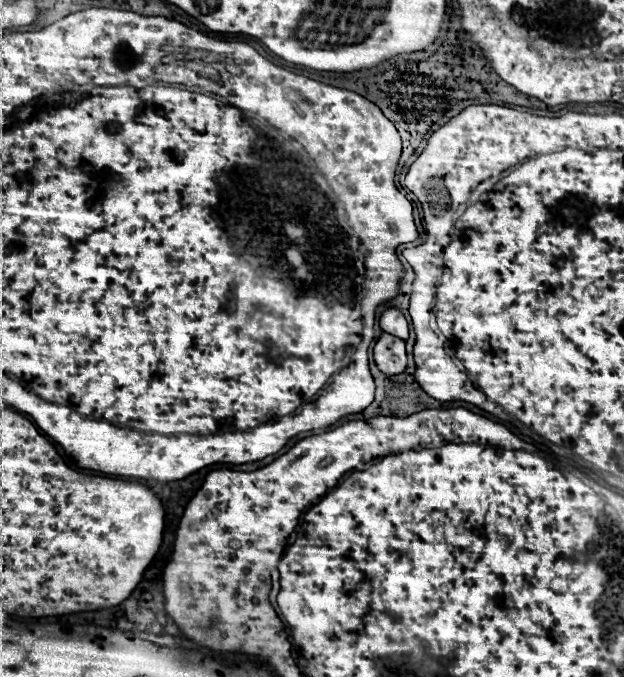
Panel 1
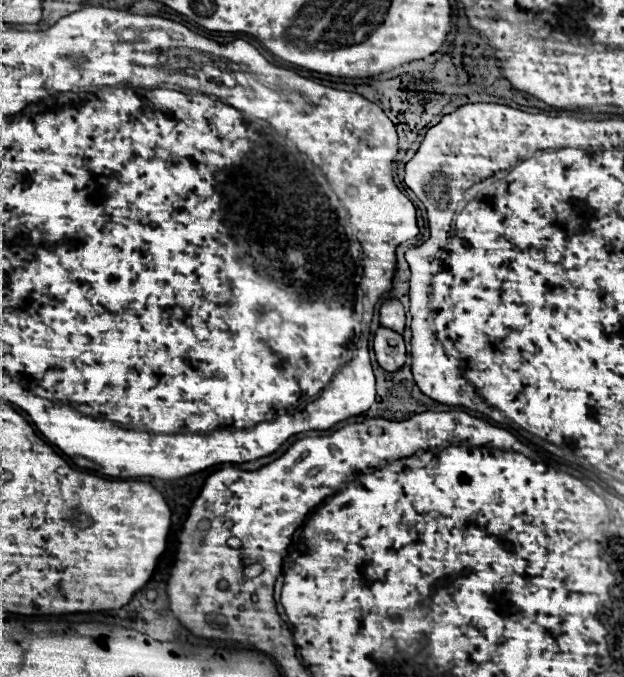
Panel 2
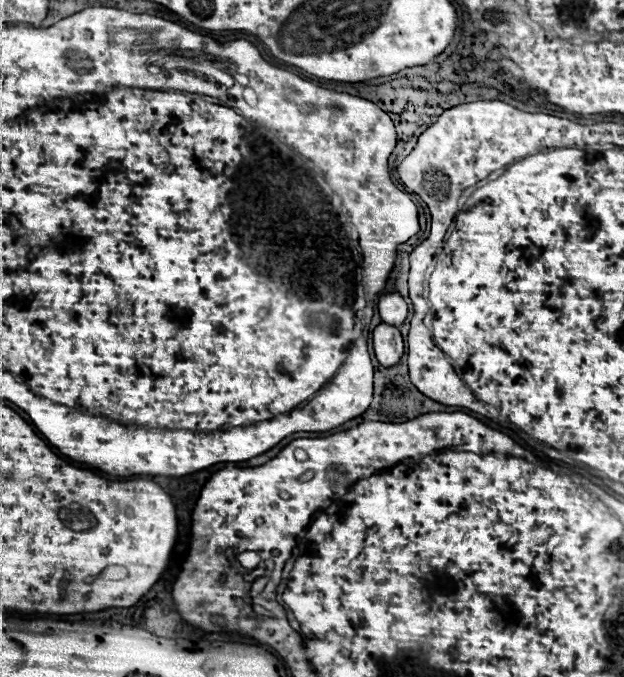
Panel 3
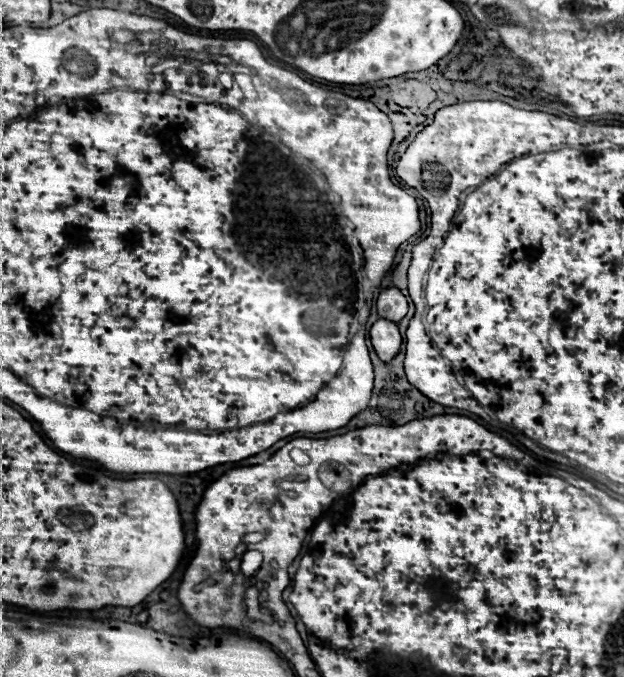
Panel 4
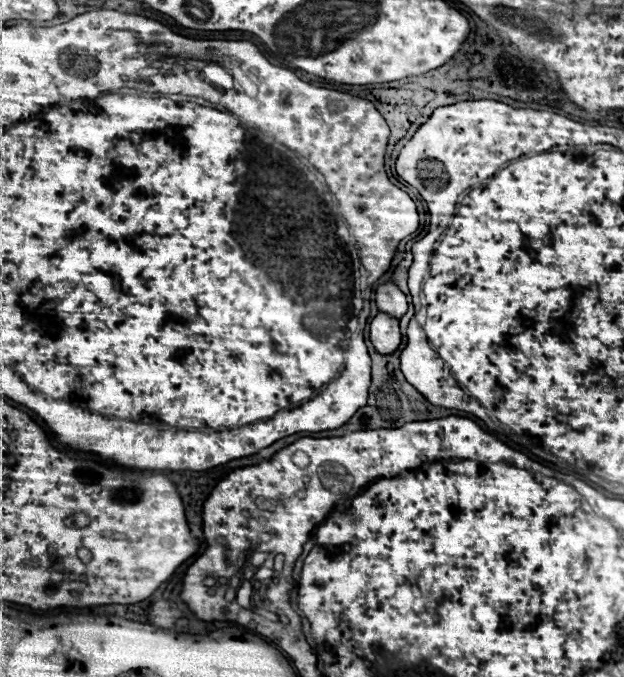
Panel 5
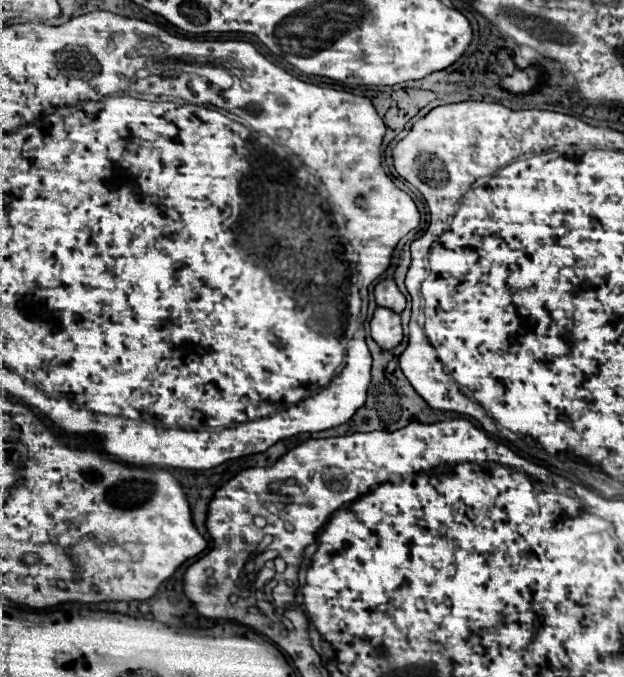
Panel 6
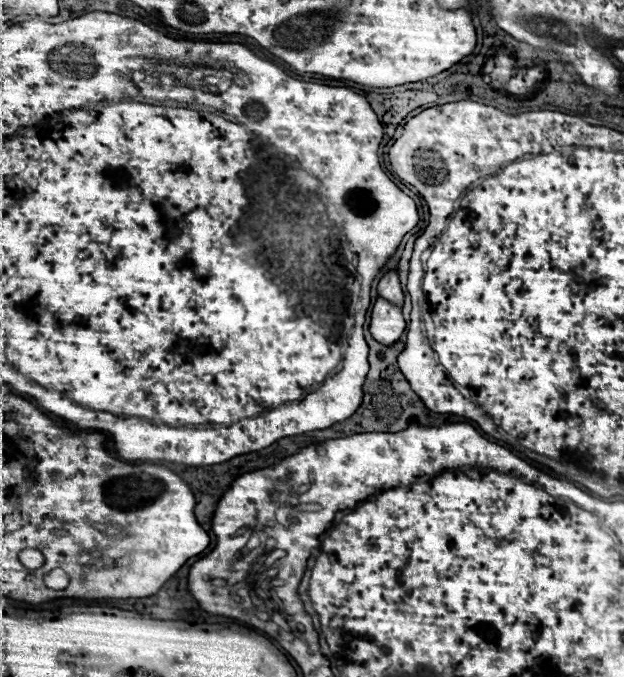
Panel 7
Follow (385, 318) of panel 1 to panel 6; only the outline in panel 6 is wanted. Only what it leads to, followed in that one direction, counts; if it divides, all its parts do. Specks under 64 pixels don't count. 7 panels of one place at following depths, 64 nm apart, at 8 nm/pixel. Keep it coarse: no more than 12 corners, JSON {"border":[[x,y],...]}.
{"border":[[392,278],[374,288],[376,304],[402,314],[406,298]]}

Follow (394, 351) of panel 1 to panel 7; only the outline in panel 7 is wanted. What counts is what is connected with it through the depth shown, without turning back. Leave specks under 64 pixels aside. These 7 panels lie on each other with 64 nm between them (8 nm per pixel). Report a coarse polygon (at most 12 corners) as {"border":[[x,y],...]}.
{"border":[[378,298],[370,316],[374,340],[392,346],[406,322],[402,310]]}

